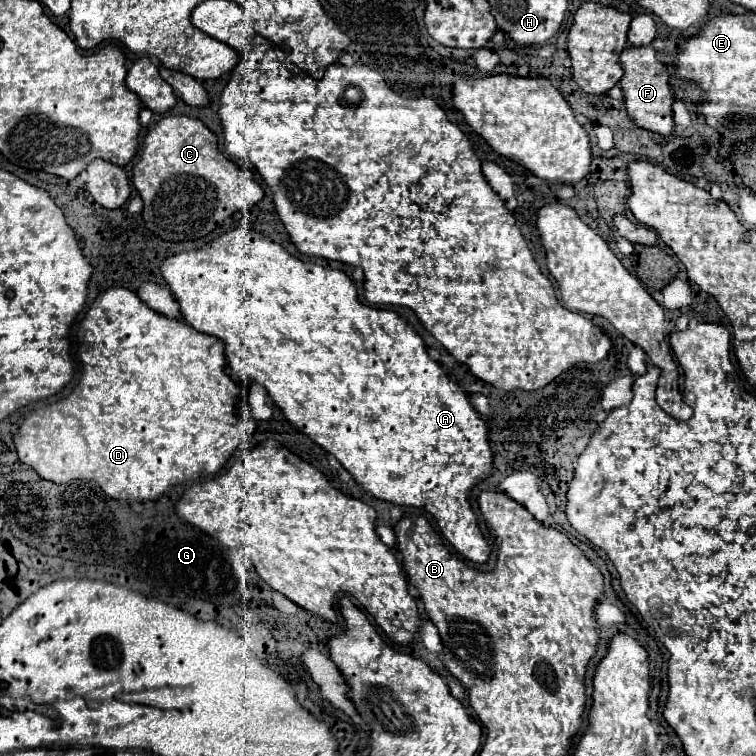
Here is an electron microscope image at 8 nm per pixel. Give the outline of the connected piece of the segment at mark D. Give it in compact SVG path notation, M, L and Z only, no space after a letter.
M112 287L98 295L98 299L92 303L90 311L86 313L84 321L80 323L80 331L74 331L76 343L78 343L78 361L80 361L80 379L72 393L58 403L52 403L44 409L38 409L24 417L24 423L20 425L20 433L14 435L14 445L18 451L18 459L24 465L30 465L42 479L66 485L76 479L88 479L96 481L100 489L116 499L116 501L128 501L128 503L144 503L144 501L156 501L164 493L168 493L172 487L188 481L196 481L200 477L210 477L216 475L230 455L240 449L246 451L250 448L250 439L256 431L256 421L252 419L250 412L246 410L242 414L244 407L244 389L238 387L226 373L224 373L224 347L216 337L204 335L200 331L194 331L190 325L184 321L168 319L156 311L152 311L142 299L138 299L136 293L124 289L124 287Z

